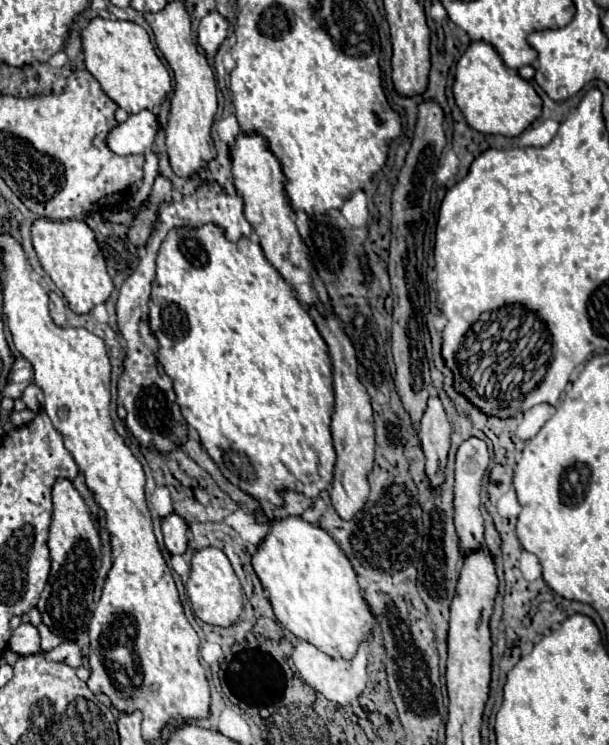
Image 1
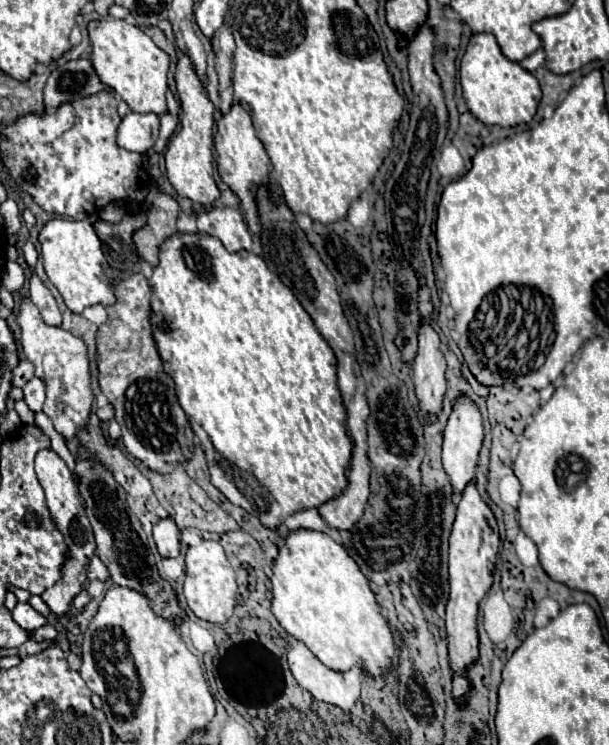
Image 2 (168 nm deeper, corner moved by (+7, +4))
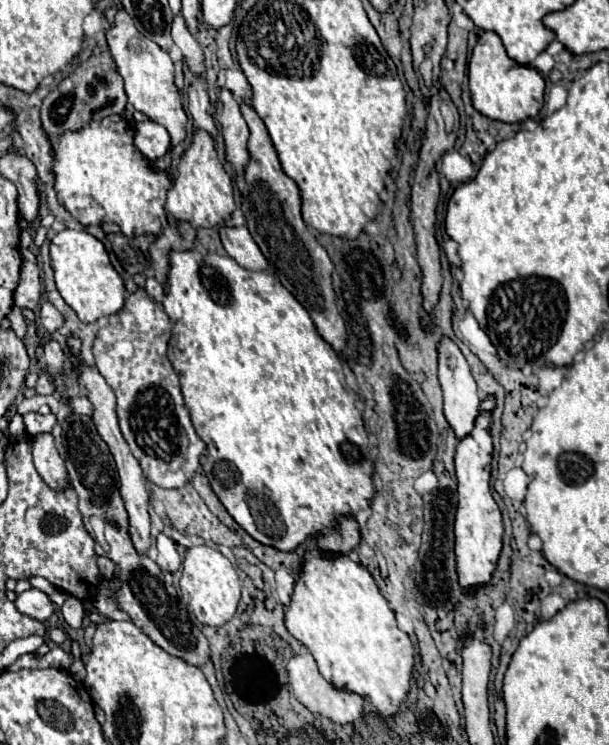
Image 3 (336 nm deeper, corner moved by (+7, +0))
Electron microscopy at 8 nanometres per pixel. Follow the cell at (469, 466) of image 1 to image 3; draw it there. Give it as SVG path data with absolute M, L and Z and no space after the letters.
M443 337L437 345L437 353L439 353L439 383L443 387L443 403L445 403L445 417L449 421L449 425L453 427L457 439L465 437L467 433L471 433L475 417L479 413L479 393L477 393L477 385L475 379L471 377L469 365L463 357L463 353L459 351L459 347L449 339Z

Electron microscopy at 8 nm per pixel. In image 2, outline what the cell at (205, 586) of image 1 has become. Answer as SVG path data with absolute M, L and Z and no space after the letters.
M201 541L195 547L189 547L185 553L185 585L183 593L187 599L189 609L209 623L225 623L235 609L237 603L237 583L235 583L235 571L231 569L231 563L225 557L223 547L217 541Z

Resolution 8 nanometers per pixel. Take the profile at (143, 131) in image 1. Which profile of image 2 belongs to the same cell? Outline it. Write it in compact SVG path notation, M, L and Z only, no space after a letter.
M129 111L117 129L117 145L143 153L147 151L159 135L159 117L155 113L133 113Z

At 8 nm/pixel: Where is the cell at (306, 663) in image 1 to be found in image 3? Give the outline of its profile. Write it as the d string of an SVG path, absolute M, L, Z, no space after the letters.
M299 653L293 655L287 663L287 671L289 671L289 685L293 687L295 697L315 715L323 715L327 719L331 719L333 723L345 725L345 723L353 723L363 715L363 697L357 693L351 693L347 689L337 689L335 685L327 683L323 679L323 675L317 669L317 663L313 659L311 653Z

